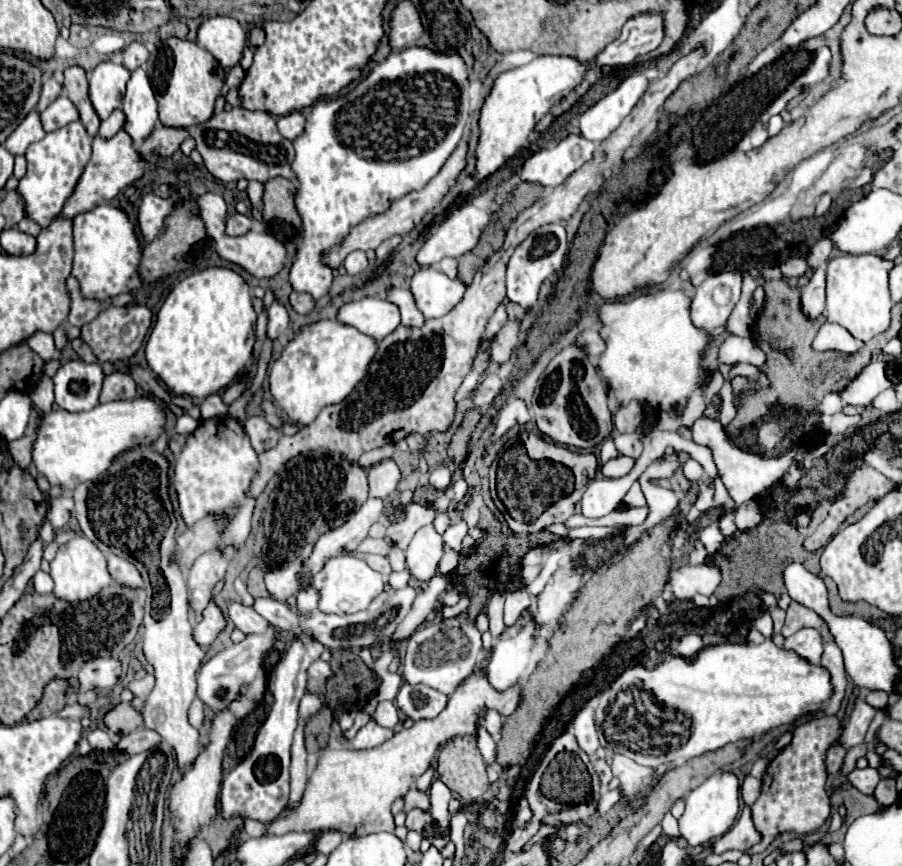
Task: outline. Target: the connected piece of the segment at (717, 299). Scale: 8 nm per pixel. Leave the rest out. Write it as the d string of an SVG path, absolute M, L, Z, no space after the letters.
M721 271L707 276L697 288L689 306L691 322L705 330L713 332L719 326L727 324L727 318L741 296L742 274L738 271Z

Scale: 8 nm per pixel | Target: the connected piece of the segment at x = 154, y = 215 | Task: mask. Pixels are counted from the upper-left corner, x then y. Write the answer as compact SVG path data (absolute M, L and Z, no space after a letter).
M143 198L139 206L139 228L147 242L155 238L155 234L161 230L161 218L165 218L173 208L173 198Z

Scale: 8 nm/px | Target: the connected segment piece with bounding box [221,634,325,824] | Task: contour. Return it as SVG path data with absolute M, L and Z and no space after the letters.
M295 634L279 664L269 676L269 690L275 696L271 712L257 732L251 754L223 776L221 784L221 812L229 816L249 816L259 822L271 822L287 806L289 798L289 750L293 732L297 728L299 698L307 688L307 668L321 656L325 646L311 634Z

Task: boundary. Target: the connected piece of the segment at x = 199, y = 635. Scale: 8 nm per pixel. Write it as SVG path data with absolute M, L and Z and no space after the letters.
M224 580L216 584L212 592L212 599L207 606L207 612L203 612L203 620L195 626L195 640L199 646L209 646L217 638L217 634L225 628L225 618L214 602L223 586Z

